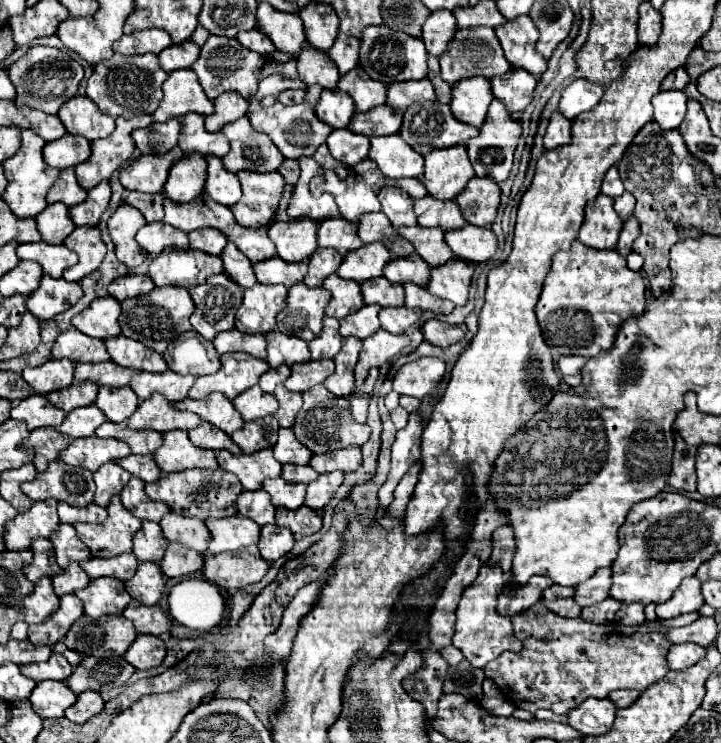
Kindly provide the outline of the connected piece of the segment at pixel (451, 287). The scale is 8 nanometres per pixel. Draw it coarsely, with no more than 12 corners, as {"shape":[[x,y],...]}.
{"shape":[[453,258],[431,268],[427,290],[465,306],[475,266]]}

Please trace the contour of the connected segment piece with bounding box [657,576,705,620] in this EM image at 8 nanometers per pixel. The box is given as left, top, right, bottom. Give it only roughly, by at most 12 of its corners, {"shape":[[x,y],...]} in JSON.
{"shape":[[697,576],[681,582],[667,602],[657,604],[661,620],[699,610],[705,600]]}

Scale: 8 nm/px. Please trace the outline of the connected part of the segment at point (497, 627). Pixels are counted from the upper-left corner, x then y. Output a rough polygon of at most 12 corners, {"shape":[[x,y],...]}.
{"shape":[[487,562],[459,600],[453,646],[475,668],[519,652],[497,612],[501,566]]}

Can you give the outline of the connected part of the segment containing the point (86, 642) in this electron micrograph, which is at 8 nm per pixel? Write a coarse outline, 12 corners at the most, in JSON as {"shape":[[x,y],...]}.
{"shape":[[81,616],[63,642],[81,654],[123,656],[135,626],[123,616]]}

